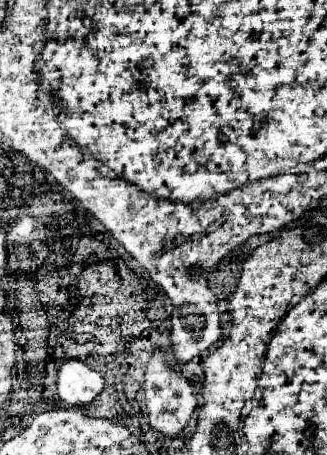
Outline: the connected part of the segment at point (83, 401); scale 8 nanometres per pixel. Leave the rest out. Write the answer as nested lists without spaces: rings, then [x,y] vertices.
[[[67,359],[59,367],[57,391],[61,401],[71,407],[89,405],[105,389],[103,375],[77,359]]]

